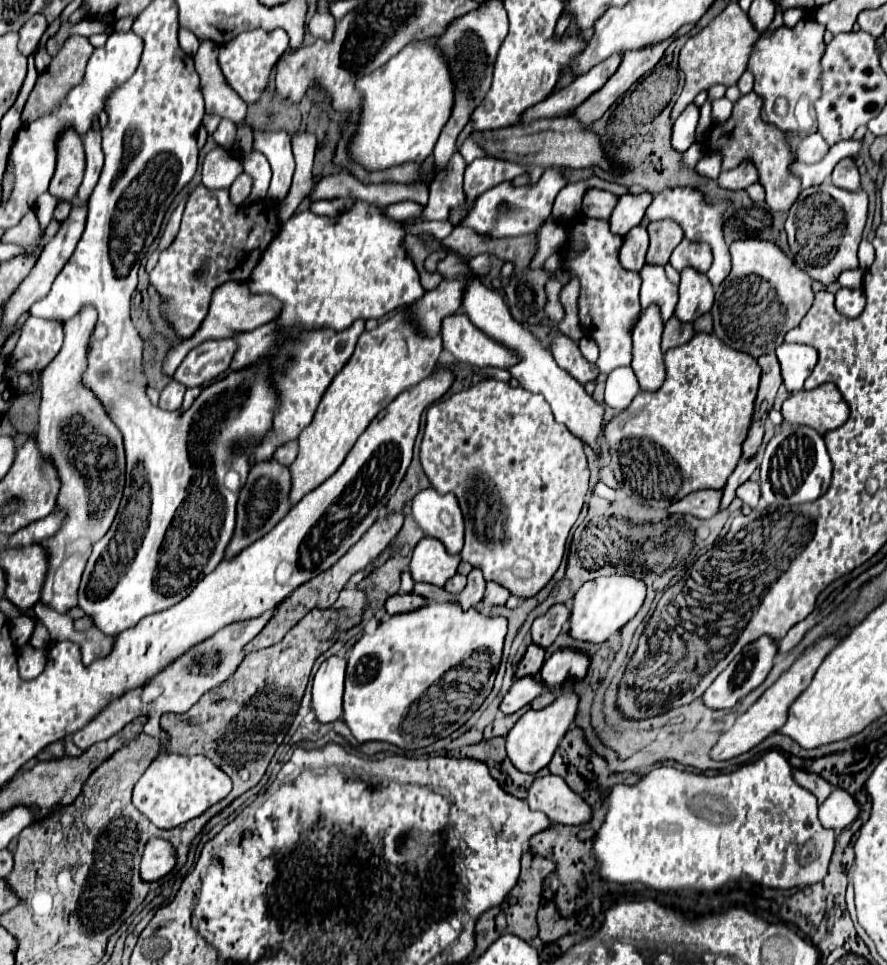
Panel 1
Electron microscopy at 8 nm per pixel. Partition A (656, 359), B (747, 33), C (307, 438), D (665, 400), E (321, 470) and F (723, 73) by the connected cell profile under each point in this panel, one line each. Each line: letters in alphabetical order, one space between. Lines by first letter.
A
B F
C E
D

